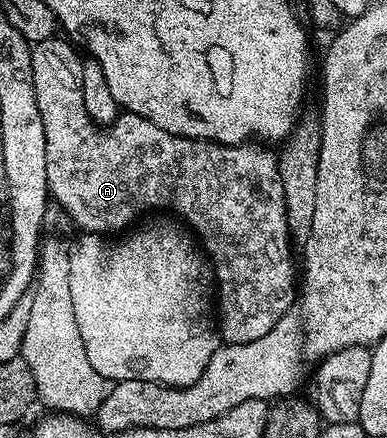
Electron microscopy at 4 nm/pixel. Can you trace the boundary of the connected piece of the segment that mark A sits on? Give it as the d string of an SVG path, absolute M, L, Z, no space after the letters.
M54 35L36 42L31 48L31 75L35 87L35 103L39 107L39 115L43 119L45 154L47 155L47 183L49 184L50 198L60 206L64 216L66 218L70 217L81 228L81 231L102 235L117 235L128 230L130 228L128 225L140 213L145 213L148 209L174 209L182 217L180 220L195 234L200 248L204 250L211 262L211 273L215 278L215 305L219 310L220 340L231 345L238 345L239 343L251 343L255 339L263 339L263 335L267 335L267 331L271 331L271 327L275 327L275 323L279 323L283 314L292 309L295 304L295 279L293 283L293 252L295 252L295 249L291 244L289 228L287 227L283 183L281 182L281 172L277 170L278 154L276 152L272 153L269 150L272 148L261 143L220 145L217 141L196 141L190 137L171 135L171 131L163 131L163 127L155 127L155 123L151 123L134 113L122 112L113 120L112 125L102 127L95 124L87 115L87 107L83 107L82 58L77 57L76 52L78 53L78 50L61 35Z

